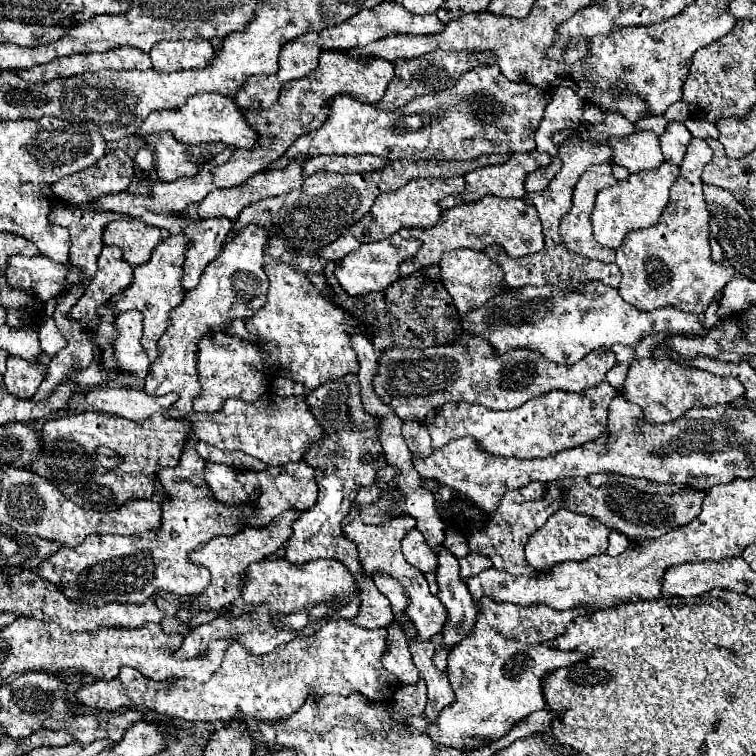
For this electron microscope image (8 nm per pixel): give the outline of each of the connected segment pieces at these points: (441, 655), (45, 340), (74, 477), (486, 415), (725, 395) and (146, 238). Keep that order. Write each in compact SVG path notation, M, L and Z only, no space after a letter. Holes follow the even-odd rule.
M444 645L440 651L436 651L434 653L434 657L432 657L432 661L434 661L434 665L436 665L436 669L440 669L442 673L446 673L446 659L448 659L448 653L450 653L450 645Z
M44 317L44 319L40 321L40 325L38 325L38 331L40 331L40 333L38 333L38 335L40 335L40 347L42 347L44 353L54 355L54 353L58 353L60 349L64 349L66 341L64 341L64 337L60 335L58 327L54 325L52 317Z
M106 413L68 415L52 419L44 425L42 453L36 457L30 471L48 477L60 487L64 497L76 501L80 507L96 511L118 509L130 497L144 497L162 503L168 499L168 495L162 485L154 483L154 479L160 469L176 467L180 463L180 455L192 431L194 427L190 421L170 417L162 419L160 413L144 423L124 421L122 417ZM100 445L116 449L124 457L124 463L112 469L112 473L96 463L94 453Z
M602 381L600 385L580 393L556 389L532 401L526 401L512 411L492 411L488 407L464 401L446 403L440 409L428 413L426 428L433 450L460 437L474 437L482 449L488 449L488 453L496 453L502 457L534 459L544 455L556 455L562 449L574 447L574 443L588 443L598 439L606 431L608 405L616 395L616 387L612 387L608 381Z
M634 359L622 387L622 397L644 411L648 423L670 423L682 417L692 407L712 407L732 403L744 395L740 381L732 377L718 377L702 369L682 367L670 359Z
M140 219L130 221L112 221L108 229L104 229L104 245L116 245L124 251L124 261L132 267L148 263L152 249L162 239L160 229L146 225Z

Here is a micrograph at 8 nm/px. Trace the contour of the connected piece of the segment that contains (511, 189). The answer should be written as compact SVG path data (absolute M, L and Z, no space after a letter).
M532 151L532 153L514 153L502 165L488 165L488 167L480 167L480 169L468 173L466 175L466 191L460 197L446 197L440 205L444 209L450 209L450 207L456 207L460 201L478 201L484 195L522 199L524 197L524 181L526 181L526 175L532 173L532 171L536 171L538 167L546 167L550 163L552 163L552 157L548 153L538 153L538 151Z

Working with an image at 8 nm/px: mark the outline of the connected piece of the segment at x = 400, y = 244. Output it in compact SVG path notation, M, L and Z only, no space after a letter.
M398 233L376 243L366 243L356 253L350 253L350 257L340 259L340 265L336 269L336 279L340 281L342 289L350 295L384 291L388 285L400 279L400 263L412 259L418 253L418 249L420 249L420 239L402 239Z

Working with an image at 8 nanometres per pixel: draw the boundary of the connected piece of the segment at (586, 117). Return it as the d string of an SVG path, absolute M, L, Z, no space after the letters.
M587 104L583 111L583 120L590 124L602 122L601 109L595 104Z

